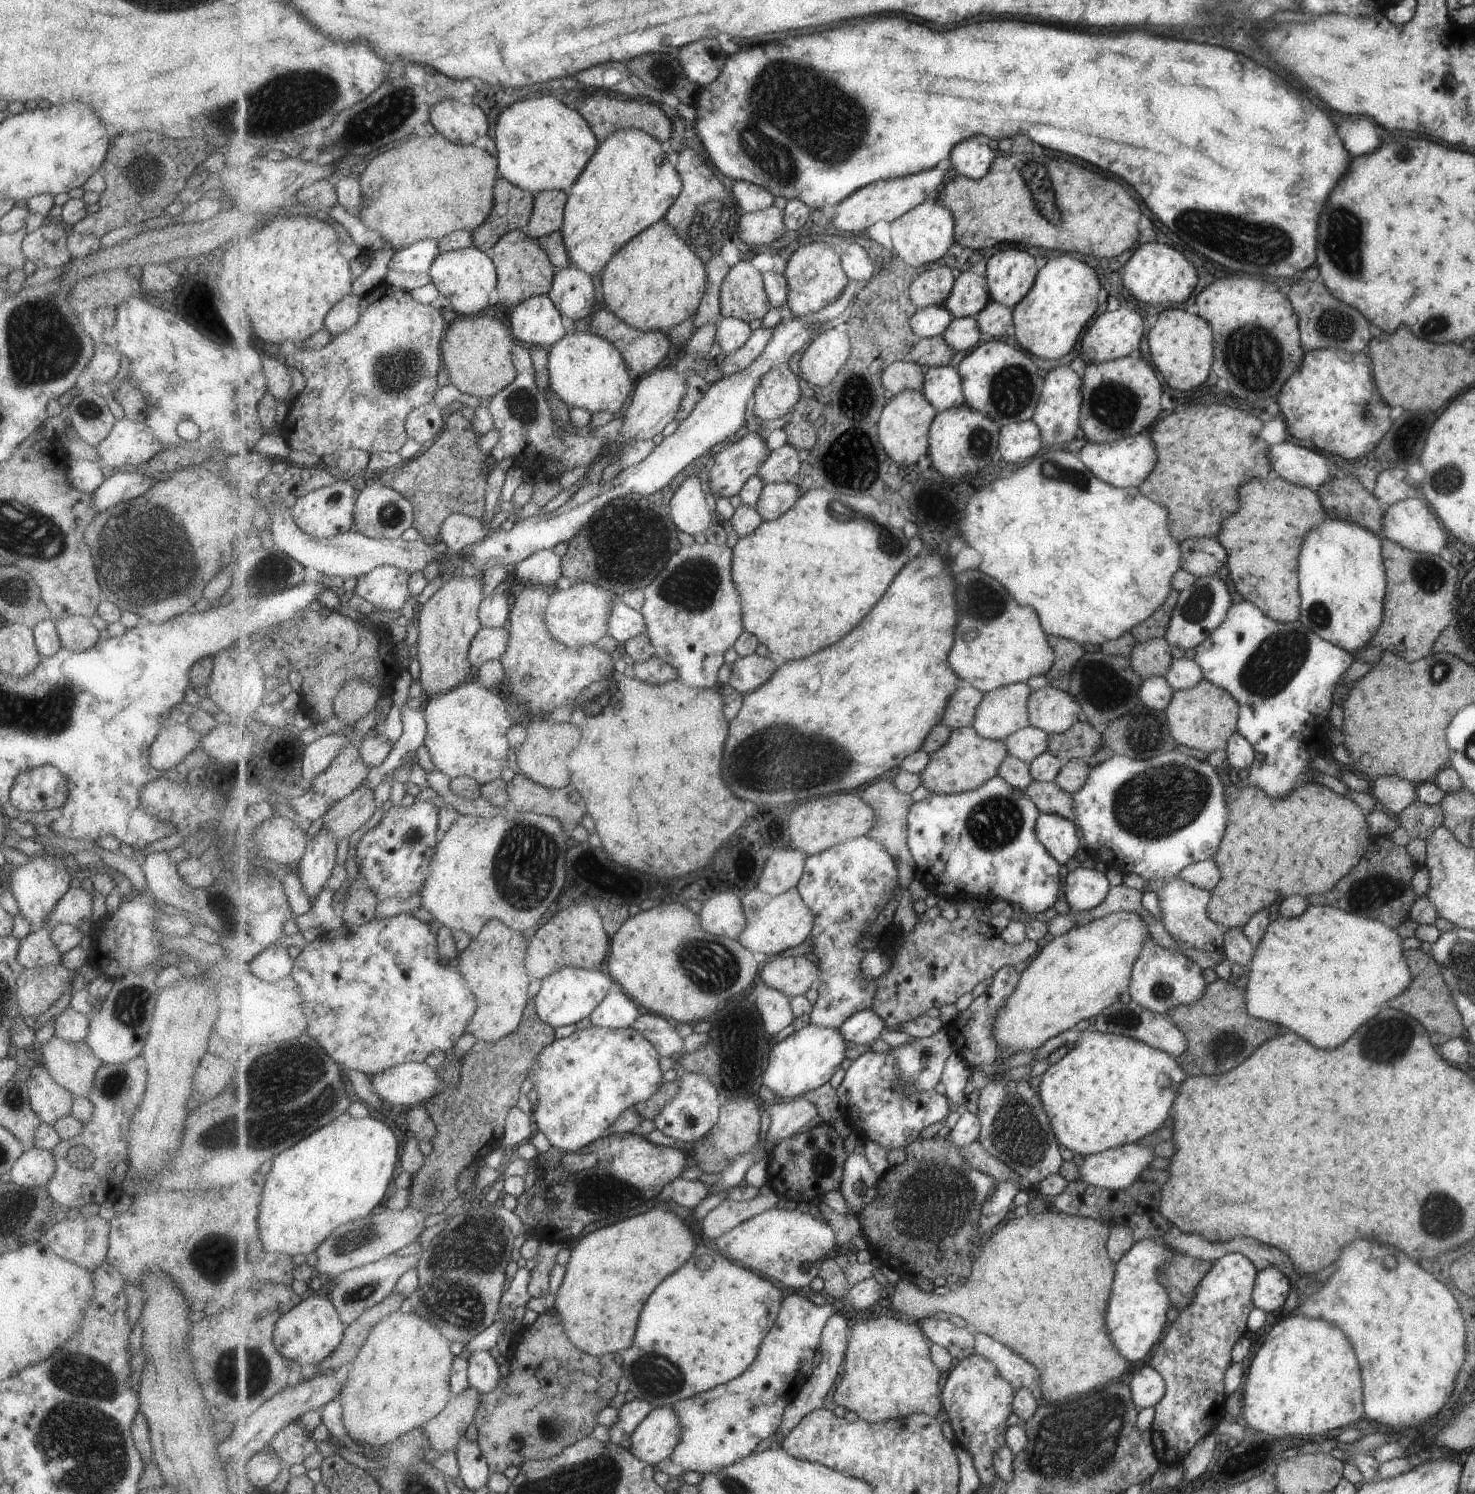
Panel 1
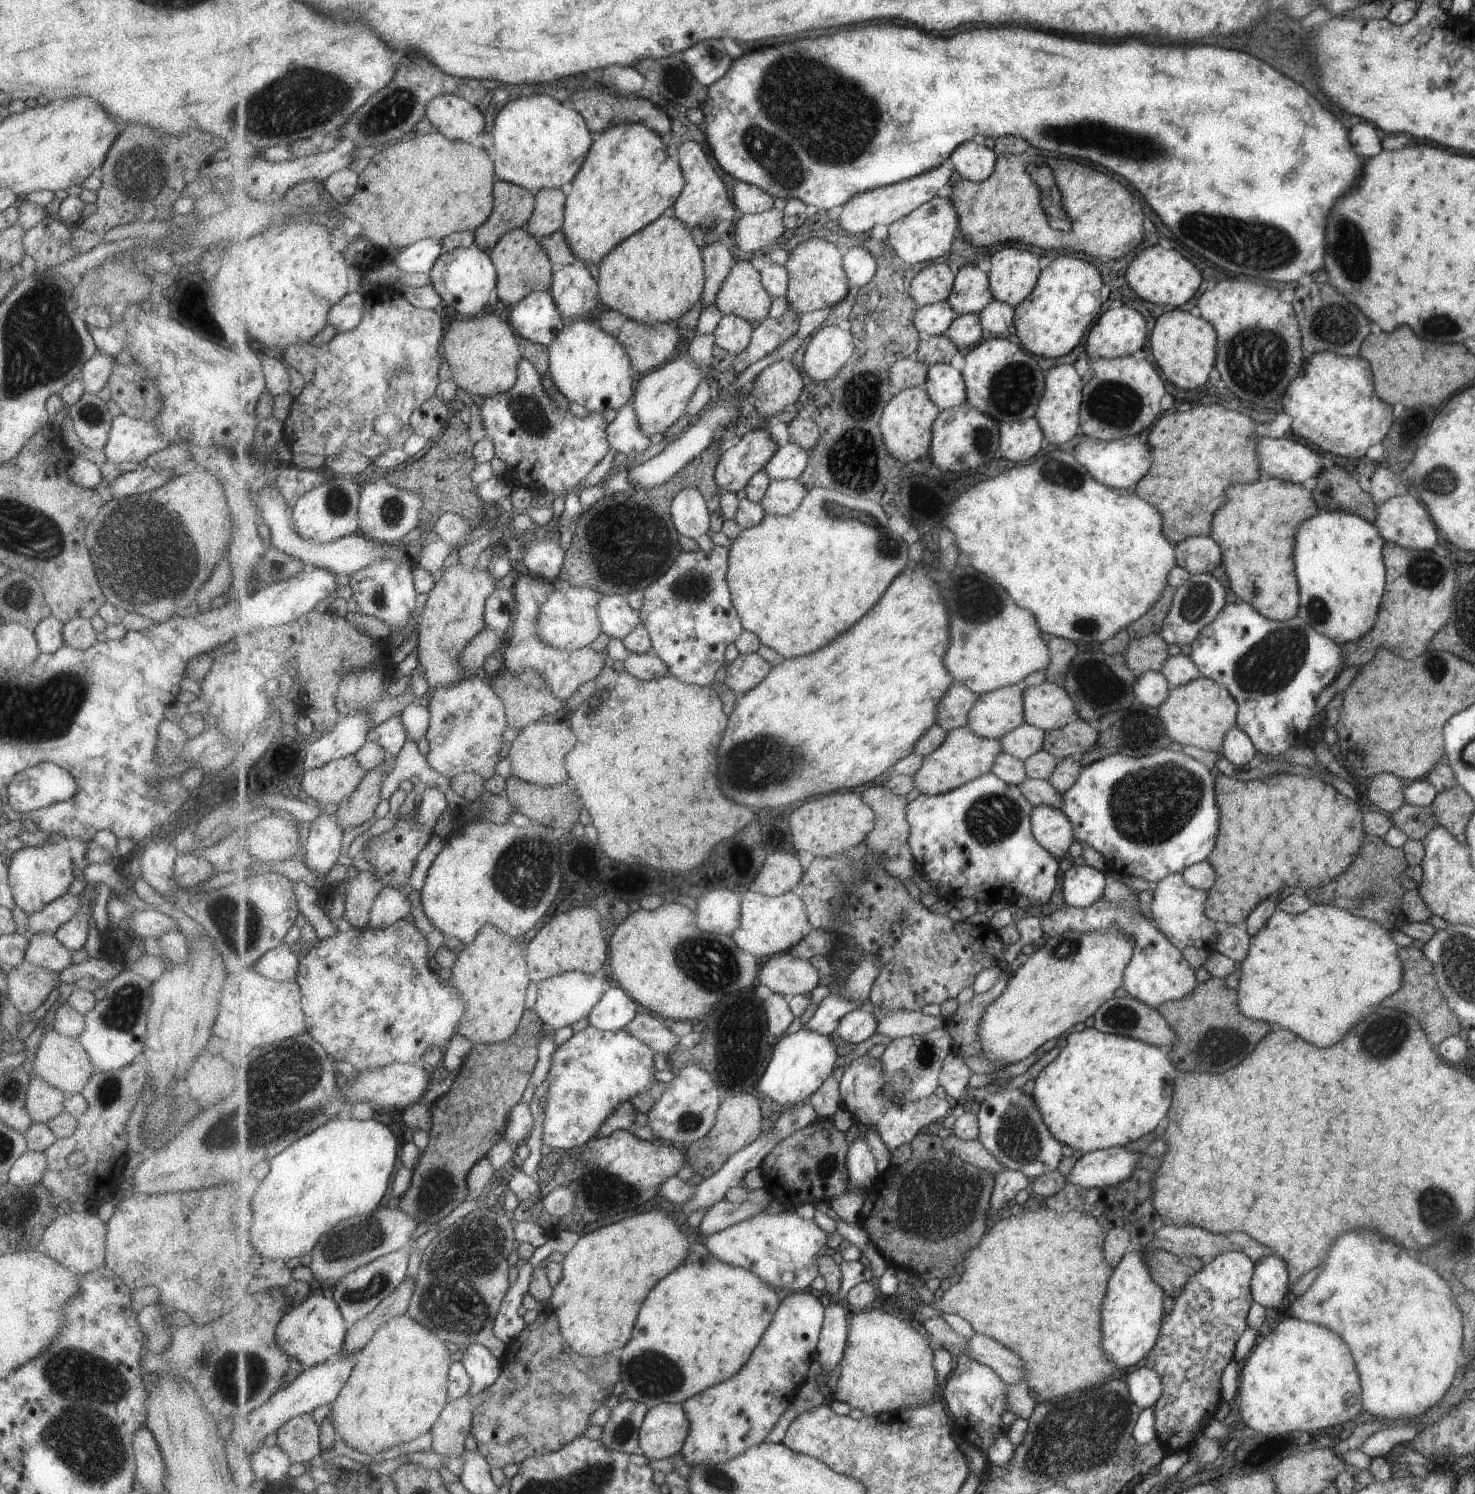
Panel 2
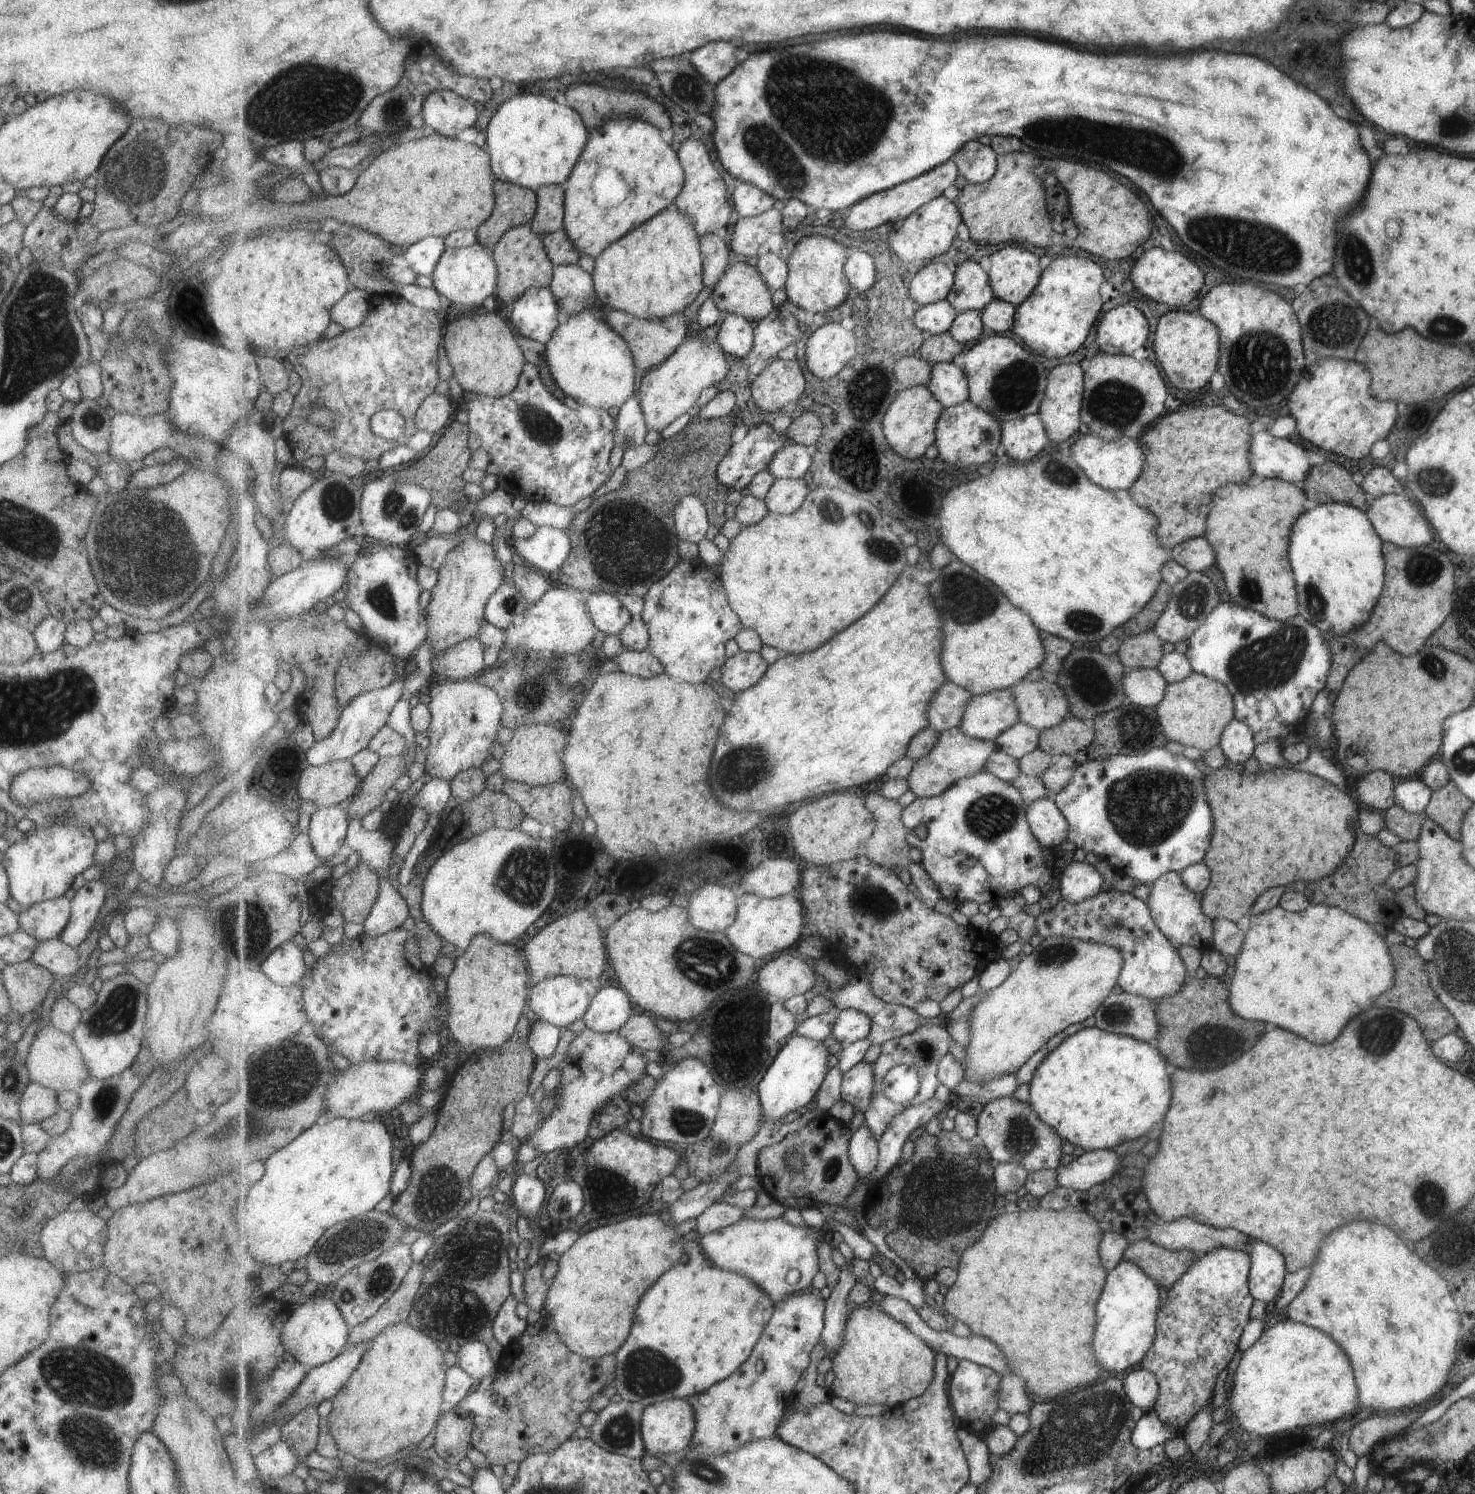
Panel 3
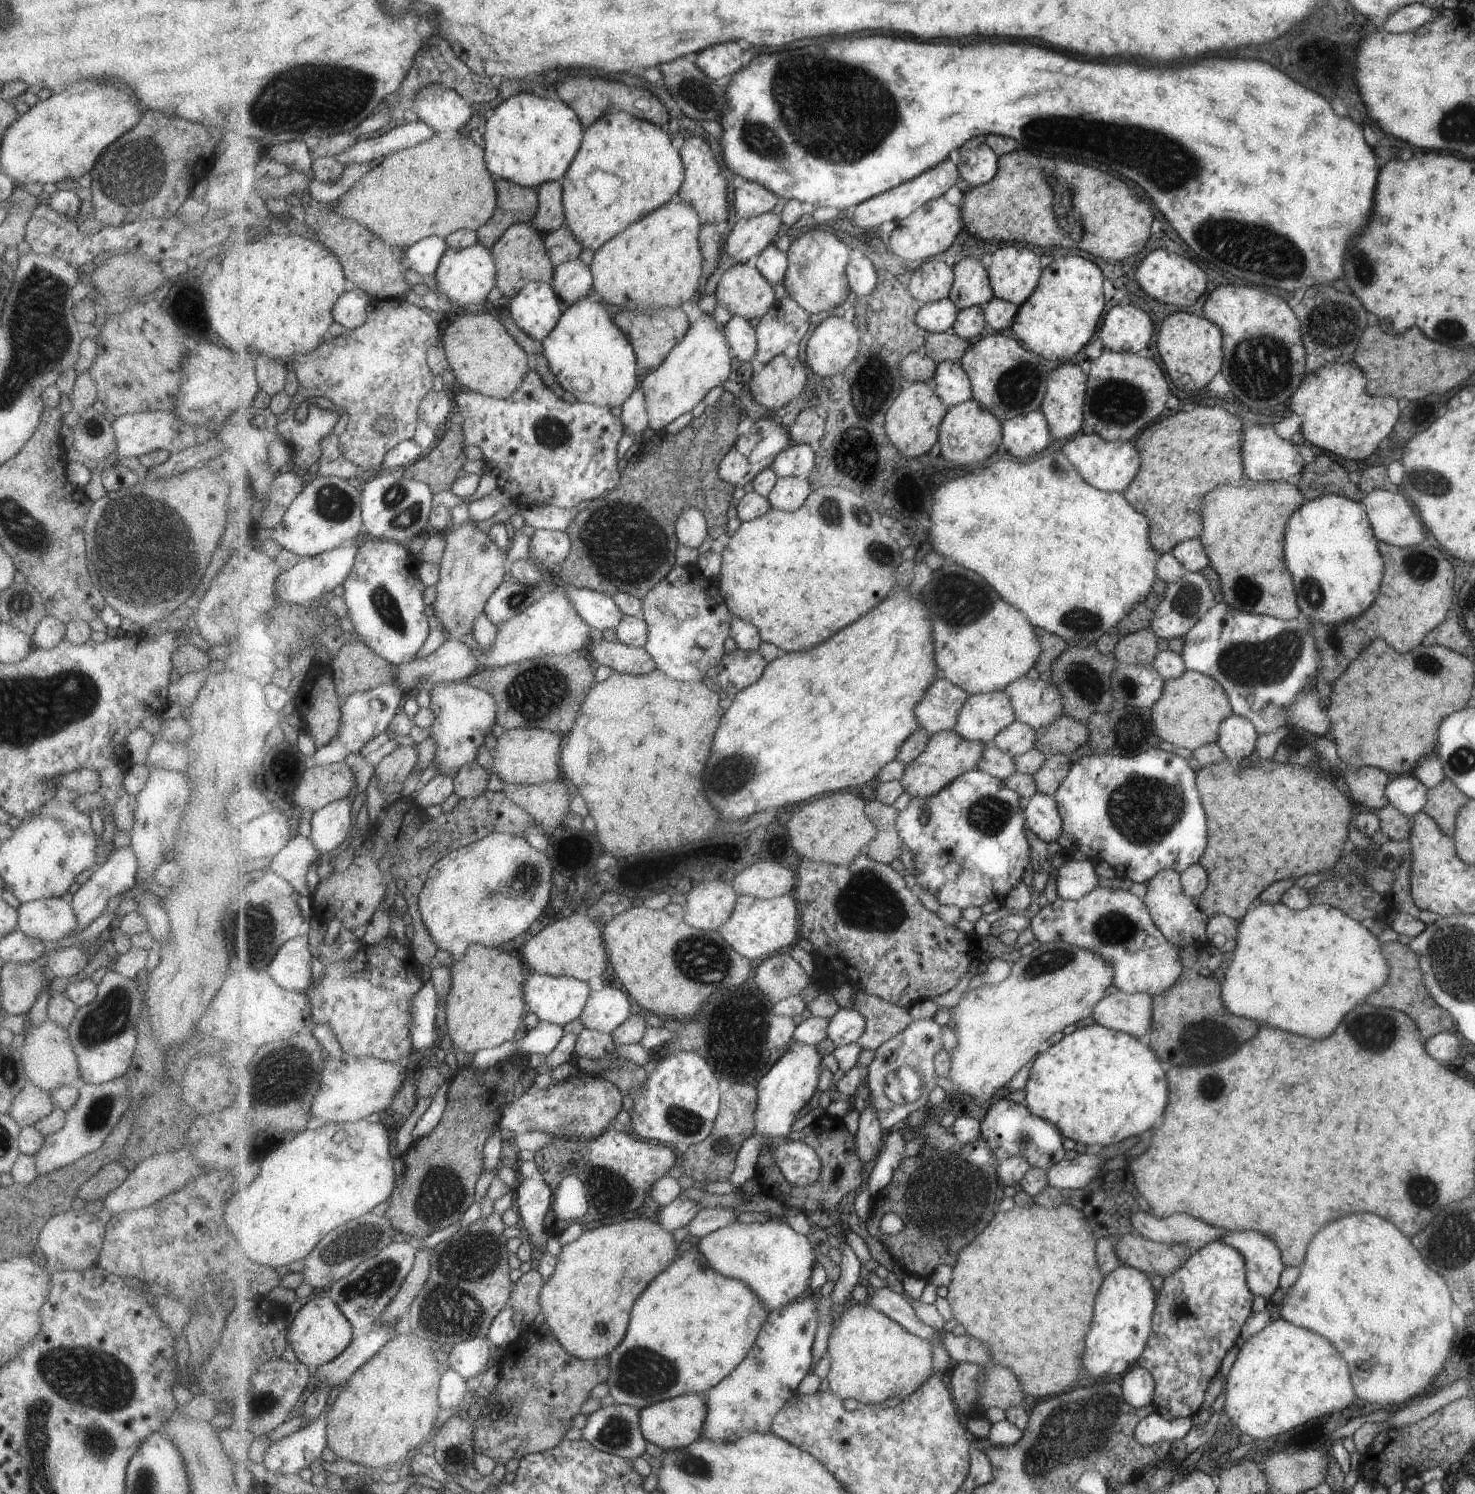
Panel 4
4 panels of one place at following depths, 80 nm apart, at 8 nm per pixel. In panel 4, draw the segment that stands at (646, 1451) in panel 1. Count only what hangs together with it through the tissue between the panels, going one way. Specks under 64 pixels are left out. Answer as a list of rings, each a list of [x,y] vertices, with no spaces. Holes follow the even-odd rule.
[[[710,1390],[679,1395],[641,1410],[639,1427],[645,1438],[661,1447],[664,1451],[677,1450],[693,1444],[702,1436],[704,1422],[708,1416],[709,1393]]]

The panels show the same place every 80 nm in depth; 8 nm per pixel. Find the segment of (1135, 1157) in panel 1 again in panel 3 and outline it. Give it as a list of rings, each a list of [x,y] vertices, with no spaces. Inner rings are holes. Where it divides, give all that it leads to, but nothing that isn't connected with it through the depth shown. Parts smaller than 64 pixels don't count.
[[[1111,1149],[1083,1151],[1067,1164],[1057,1166],[1056,1181],[1059,1187],[1069,1187],[1078,1191],[1091,1189],[1094,1184],[1109,1180],[1120,1167],[1120,1157]]]

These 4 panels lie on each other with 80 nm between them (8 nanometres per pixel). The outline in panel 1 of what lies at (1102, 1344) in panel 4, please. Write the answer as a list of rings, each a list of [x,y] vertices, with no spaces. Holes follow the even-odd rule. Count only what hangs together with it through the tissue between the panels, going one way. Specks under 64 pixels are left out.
[[[1144,1238],[1135,1241],[1115,1263],[1109,1306],[1106,1310],[1106,1329],[1117,1352],[1128,1361],[1140,1365],[1149,1348],[1159,1340],[1169,1308],[1168,1291],[1163,1290],[1158,1271],[1169,1254],[1175,1254],[1161,1241]]]

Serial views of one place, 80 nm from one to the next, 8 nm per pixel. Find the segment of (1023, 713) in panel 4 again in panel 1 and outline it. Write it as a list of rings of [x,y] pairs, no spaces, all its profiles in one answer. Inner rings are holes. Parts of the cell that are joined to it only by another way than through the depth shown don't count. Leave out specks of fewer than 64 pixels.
[[[1049,684],[1032,692],[1028,707],[1032,725],[1047,734],[1064,733],[1082,719],[1080,703]]]

